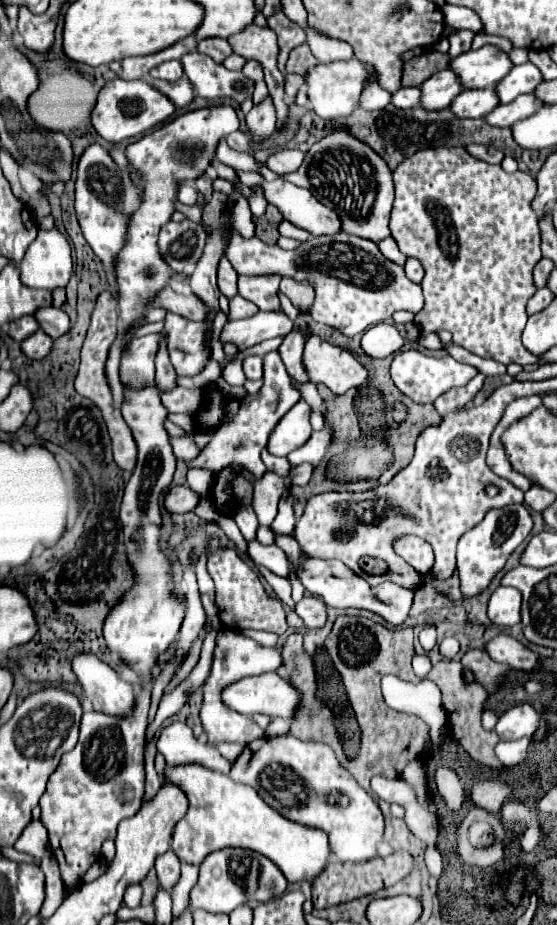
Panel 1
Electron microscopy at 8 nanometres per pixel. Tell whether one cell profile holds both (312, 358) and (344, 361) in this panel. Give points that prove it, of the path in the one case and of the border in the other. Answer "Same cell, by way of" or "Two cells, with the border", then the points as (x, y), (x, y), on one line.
Same cell, by way of (328, 364)

